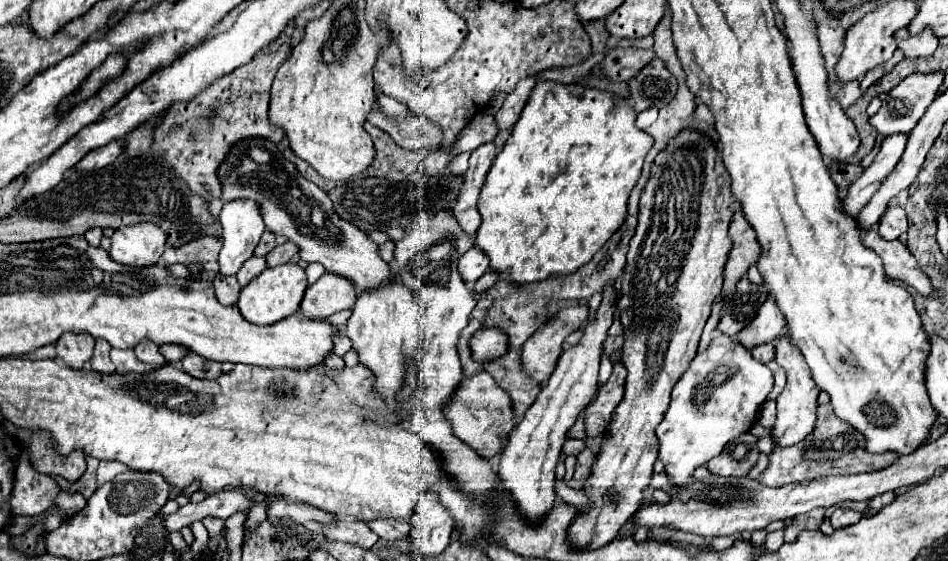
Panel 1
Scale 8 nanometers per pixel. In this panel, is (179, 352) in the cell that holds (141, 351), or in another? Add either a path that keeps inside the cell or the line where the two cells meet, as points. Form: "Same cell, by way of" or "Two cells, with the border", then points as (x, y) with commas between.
Two cells, with the border (159, 346), (160, 353), (164, 356), (166, 362)

